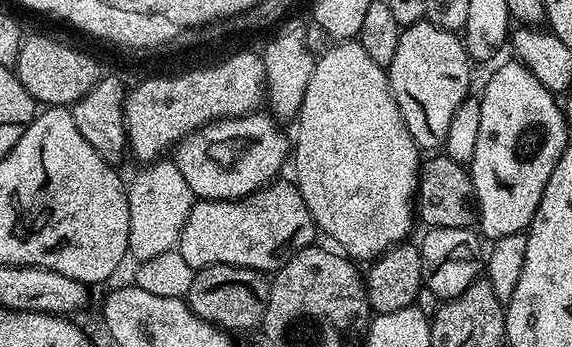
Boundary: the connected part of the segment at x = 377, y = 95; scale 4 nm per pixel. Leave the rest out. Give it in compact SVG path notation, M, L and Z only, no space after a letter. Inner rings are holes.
M340 40L331 46L333 46L332 49L325 50L323 54L321 52L318 54L313 67L313 75L309 79L309 87L305 87L305 99L301 103L297 114L299 134L293 137L293 165L295 161L295 177L293 176L293 181L301 191L301 199L305 199L305 207L309 207L309 215L313 215L316 230L322 236L324 233L325 236L332 237L336 241L334 244L346 256L367 263L387 252L387 250L392 249L394 245L406 242L410 238L407 236L411 233L411 224L416 224L417 221L421 150L409 135L409 131L405 127L405 119L397 107L395 97L391 94L391 78L388 70L375 63L369 57L368 52L359 45L358 40Z

